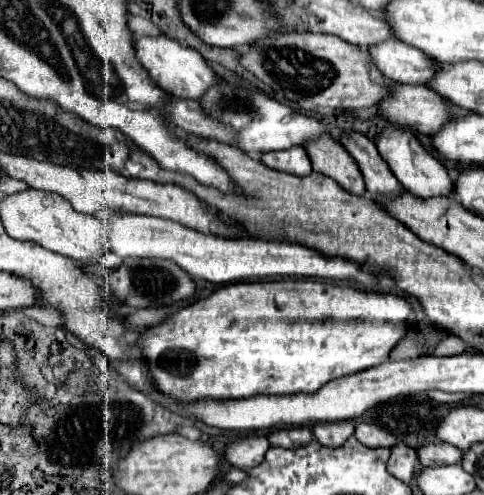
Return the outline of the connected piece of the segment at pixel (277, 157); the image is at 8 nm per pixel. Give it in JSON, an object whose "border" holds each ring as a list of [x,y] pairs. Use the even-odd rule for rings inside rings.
{"border":[[[294,146],[290,150],[278,150],[262,154],[260,158],[268,168],[288,172],[294,176],[306,176],[312,172],[312,164],[308,158],[308,152],[302,146]]]}

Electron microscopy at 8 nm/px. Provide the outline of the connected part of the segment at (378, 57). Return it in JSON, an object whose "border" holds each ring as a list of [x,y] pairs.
{"border":[[[396,36],[380,42],[378,46],[368,46],[366,52],[388,80],[402,84],[424,84],[434,76],[436,60],[428,58],[418,48],[400,42]]]}

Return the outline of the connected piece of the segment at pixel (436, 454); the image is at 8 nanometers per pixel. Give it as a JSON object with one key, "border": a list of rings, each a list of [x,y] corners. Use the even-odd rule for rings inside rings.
{"border":[[[432,442],[416,448],[418,460],[422,466],[442,466],[442,464],[460,464],[462,452],[444,442]]]}

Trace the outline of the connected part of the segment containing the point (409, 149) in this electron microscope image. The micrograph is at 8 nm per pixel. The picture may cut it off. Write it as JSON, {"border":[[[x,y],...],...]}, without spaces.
{"border":[[[388,126],[378,136],[376,146],[378,146],[382,158],[386,158],[386,162],[390,164],[392,172],[396,174],[396,178],[400,180],[404,190],[408,190],[412,196],[428,200],[428,198],[436,198],[436,196],[452,196],[454,194],[452,192],[454,180],[450,178],[448,170],[442,166],[440,160],[436,160],[430,152],[426,152],[422,148],[422,144],[418,142],[418,138],[412,132],[406,132],[404,128],[398,128],[398,126]]]}

